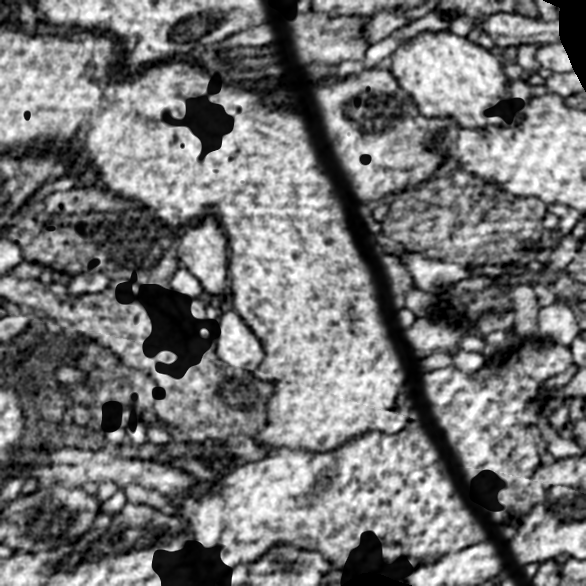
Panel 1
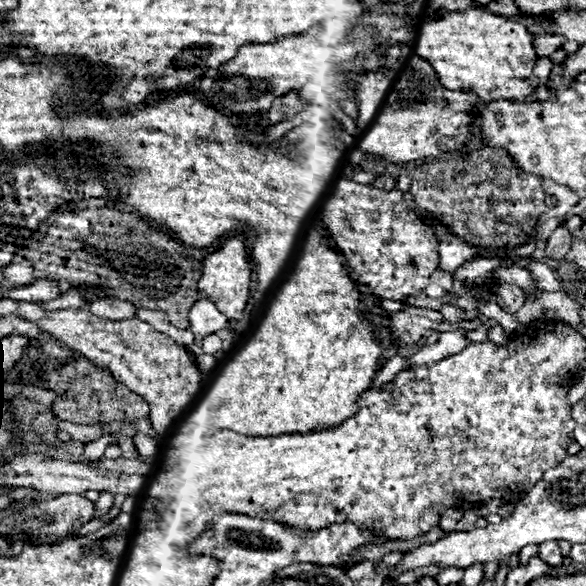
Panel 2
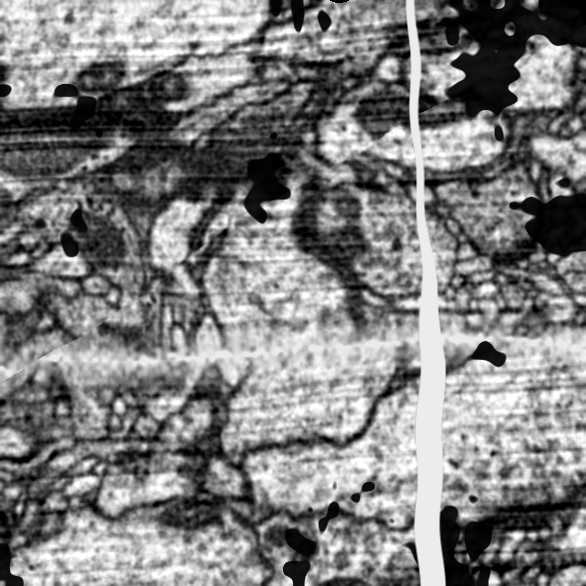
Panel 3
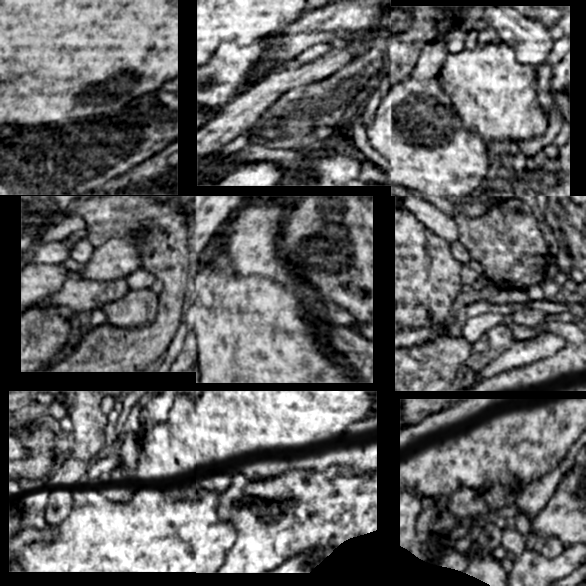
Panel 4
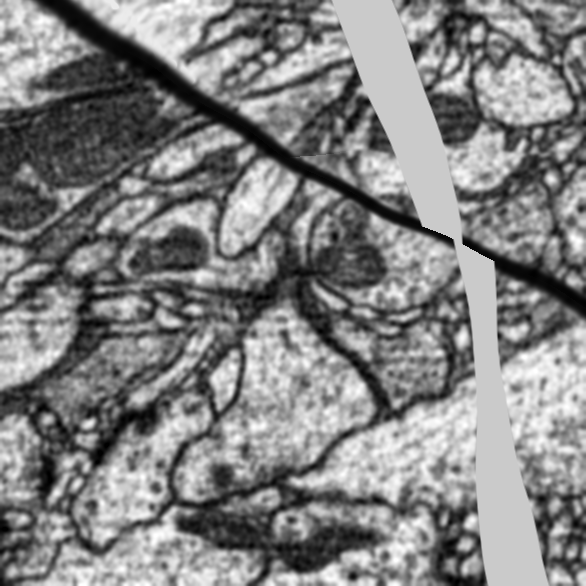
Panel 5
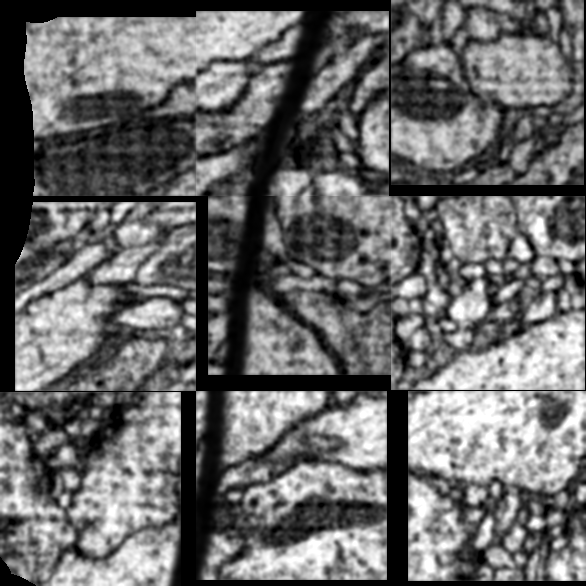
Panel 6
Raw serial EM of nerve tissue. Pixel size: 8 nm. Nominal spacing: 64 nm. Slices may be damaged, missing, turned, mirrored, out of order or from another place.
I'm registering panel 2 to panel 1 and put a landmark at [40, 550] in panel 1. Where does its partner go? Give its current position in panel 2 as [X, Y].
[41, 546]

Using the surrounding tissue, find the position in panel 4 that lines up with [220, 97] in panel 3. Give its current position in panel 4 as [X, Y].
[265, 84]

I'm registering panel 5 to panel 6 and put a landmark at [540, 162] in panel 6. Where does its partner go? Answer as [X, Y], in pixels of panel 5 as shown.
[576, 179]

